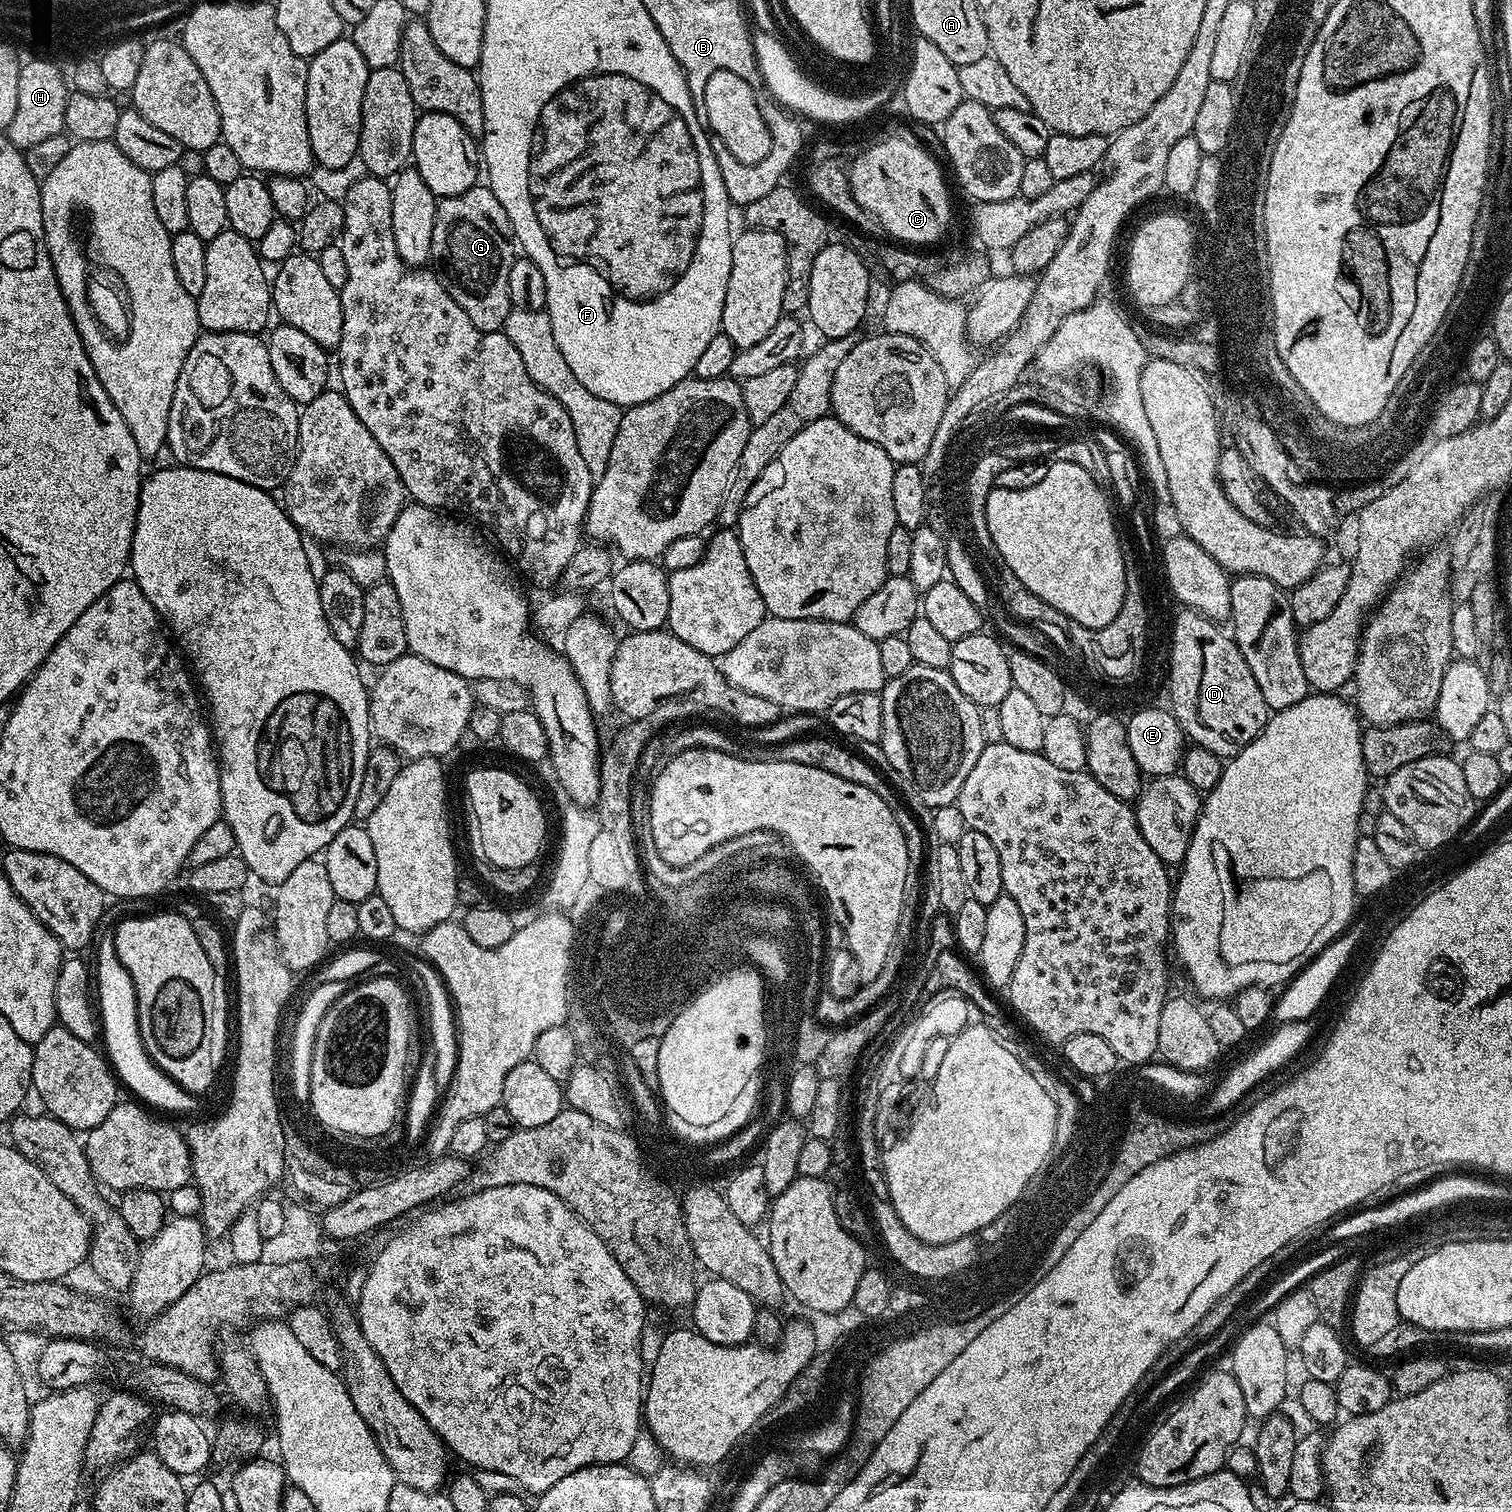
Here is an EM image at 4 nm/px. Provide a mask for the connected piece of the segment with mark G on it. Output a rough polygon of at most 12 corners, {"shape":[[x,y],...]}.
{"shape":[[487,186],[436,205],[431,263],[483,332],[513,310],[510,218]]}

